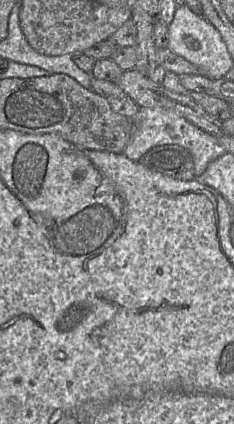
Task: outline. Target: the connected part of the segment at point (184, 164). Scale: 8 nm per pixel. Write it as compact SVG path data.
M179 145L155 146L138 160L146 168L177 180L193 180L194 162L190 152Z

